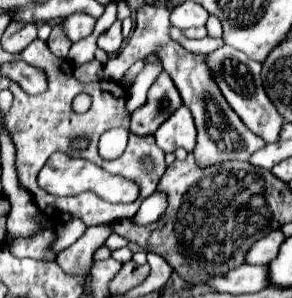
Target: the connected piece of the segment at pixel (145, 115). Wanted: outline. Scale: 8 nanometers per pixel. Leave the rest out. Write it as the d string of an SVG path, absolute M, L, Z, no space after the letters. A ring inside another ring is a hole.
M163 71L157 83L151 85L147 103L131 113L131 131L135 131L135 135L153 135L181 105L183 101L175 83Z

